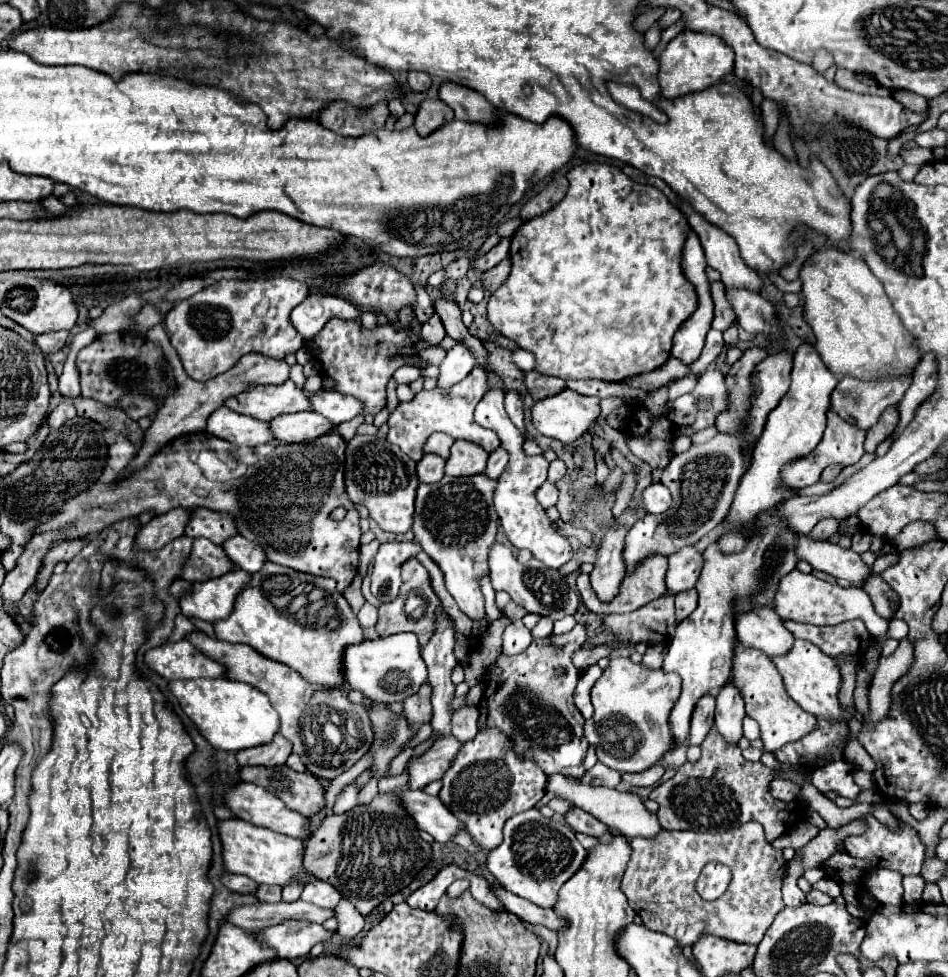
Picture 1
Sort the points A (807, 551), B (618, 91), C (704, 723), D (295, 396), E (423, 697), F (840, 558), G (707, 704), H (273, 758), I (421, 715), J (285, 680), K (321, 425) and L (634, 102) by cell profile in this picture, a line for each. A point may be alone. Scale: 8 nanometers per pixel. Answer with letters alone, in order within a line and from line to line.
A F
B L
C G
D
E I
H
J
K

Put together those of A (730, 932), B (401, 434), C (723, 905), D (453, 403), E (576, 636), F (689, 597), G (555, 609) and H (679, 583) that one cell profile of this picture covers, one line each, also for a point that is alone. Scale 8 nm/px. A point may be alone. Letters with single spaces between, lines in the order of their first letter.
A C
B D
E
F
G
H

